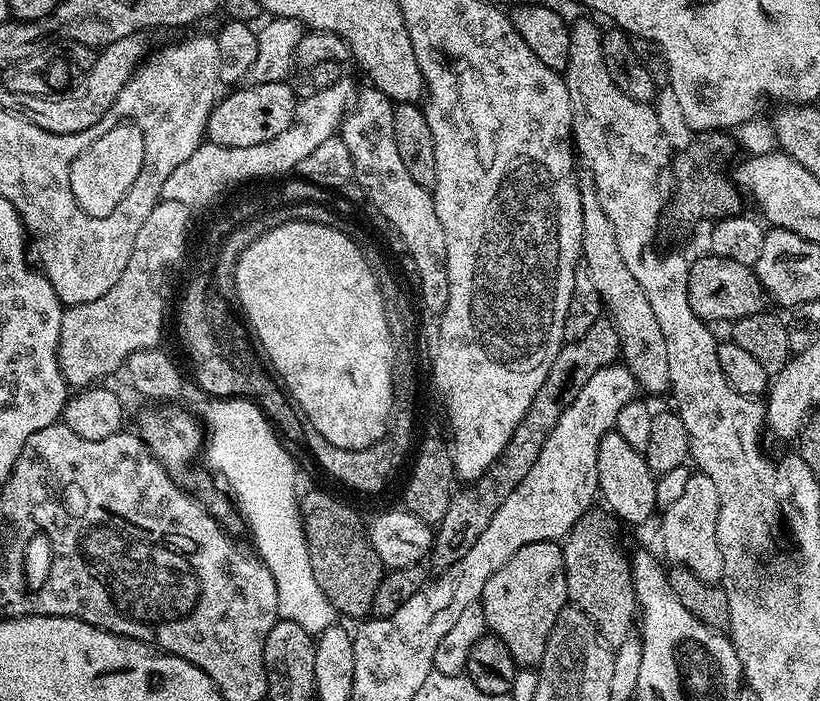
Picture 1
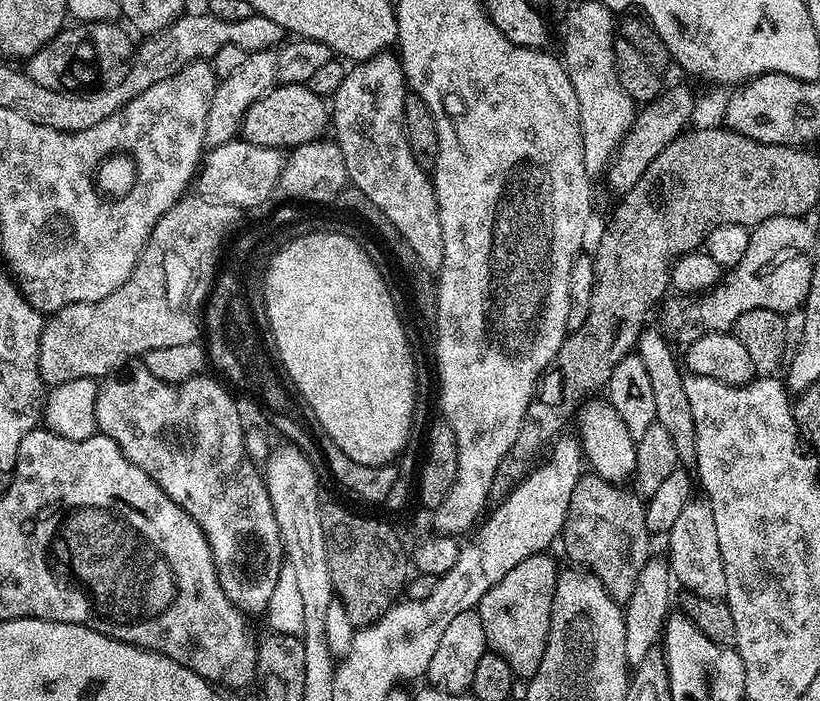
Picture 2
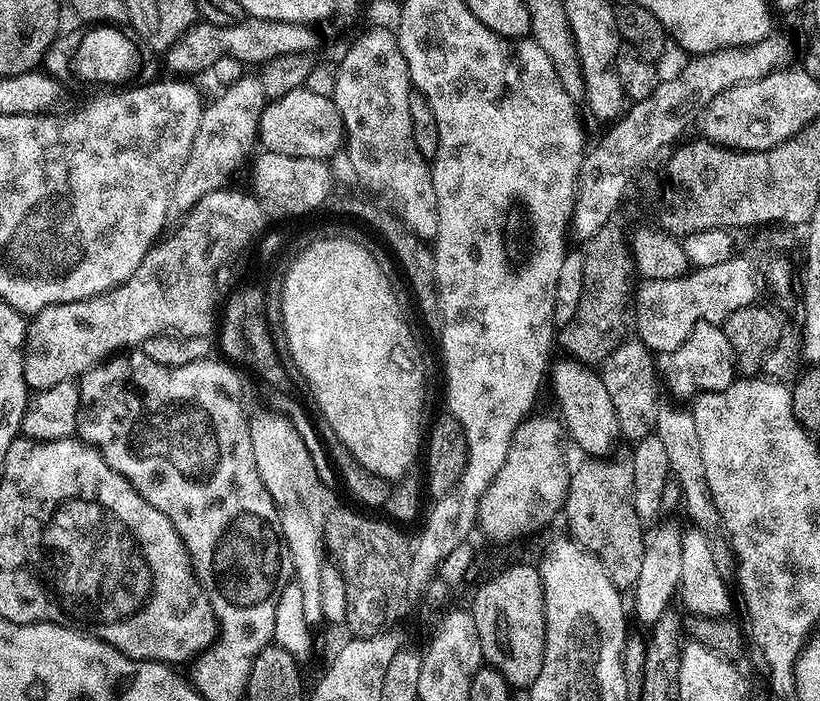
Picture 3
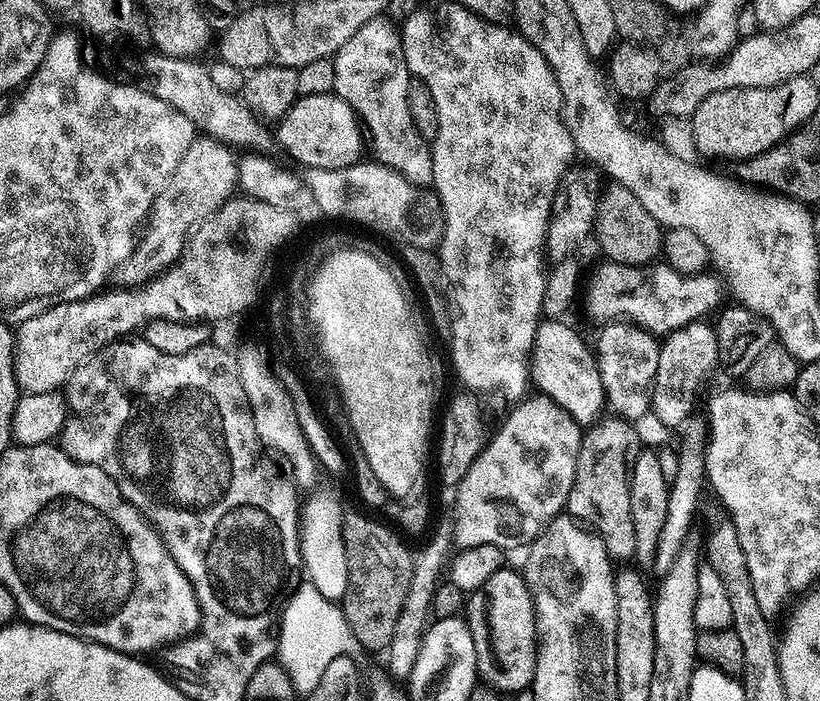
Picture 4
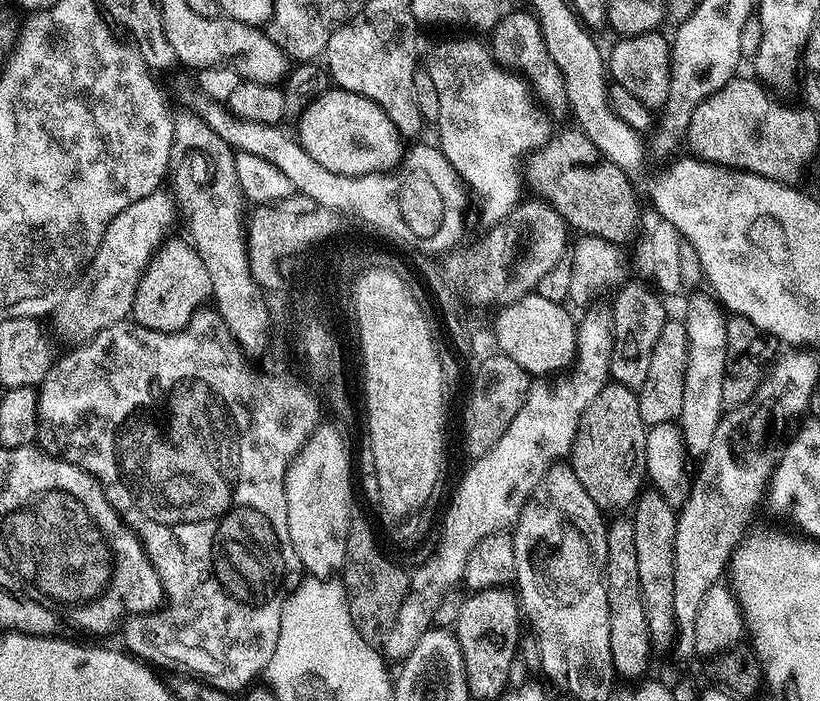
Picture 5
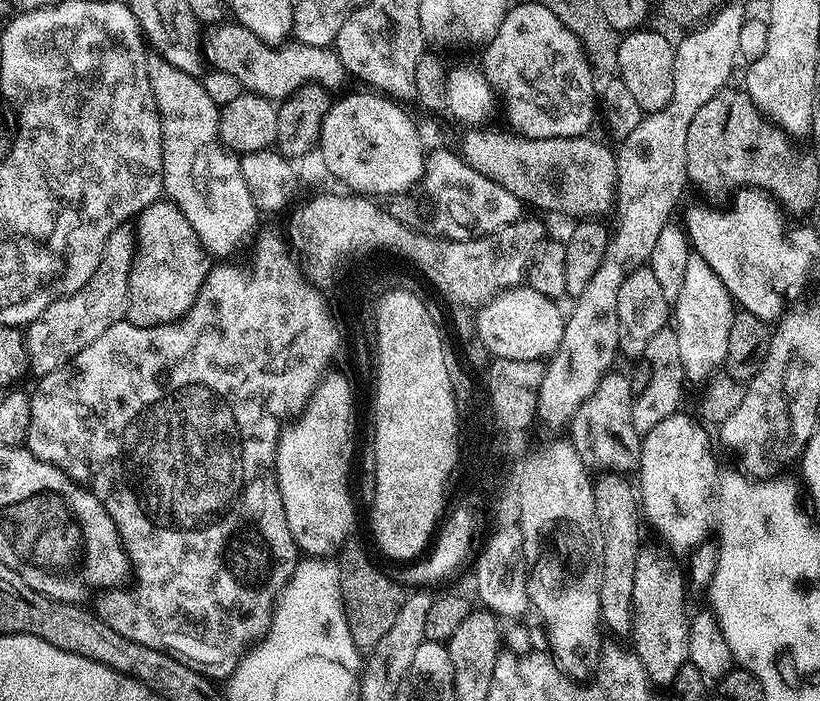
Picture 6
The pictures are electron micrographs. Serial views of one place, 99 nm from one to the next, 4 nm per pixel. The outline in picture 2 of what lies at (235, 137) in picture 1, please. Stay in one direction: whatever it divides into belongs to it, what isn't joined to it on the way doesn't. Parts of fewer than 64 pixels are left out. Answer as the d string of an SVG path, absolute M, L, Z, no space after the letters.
M280 84L273 86L261 100L255 100L248 107L244 115L242 136L258 146L291 150L321 139L329 124L330 108L325 97L311 92L307 84Z

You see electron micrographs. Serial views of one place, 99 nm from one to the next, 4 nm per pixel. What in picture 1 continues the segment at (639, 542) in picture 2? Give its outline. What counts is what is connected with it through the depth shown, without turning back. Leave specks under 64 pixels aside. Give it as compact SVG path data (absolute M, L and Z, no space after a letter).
M596 511L585 512L562 541L566 590L569 601L594 622L601 640L618 649L628 636L633 635L638 620L632 562L629 553L624 553L616 541L617 521L607 511Z

